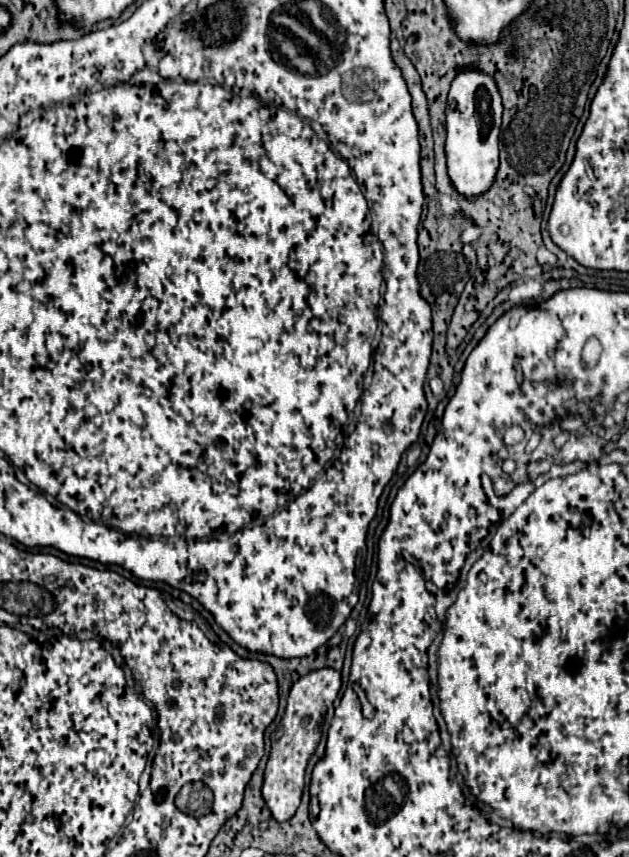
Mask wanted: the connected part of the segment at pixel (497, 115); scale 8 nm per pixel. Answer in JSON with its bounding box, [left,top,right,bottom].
[447,70,501,198]

